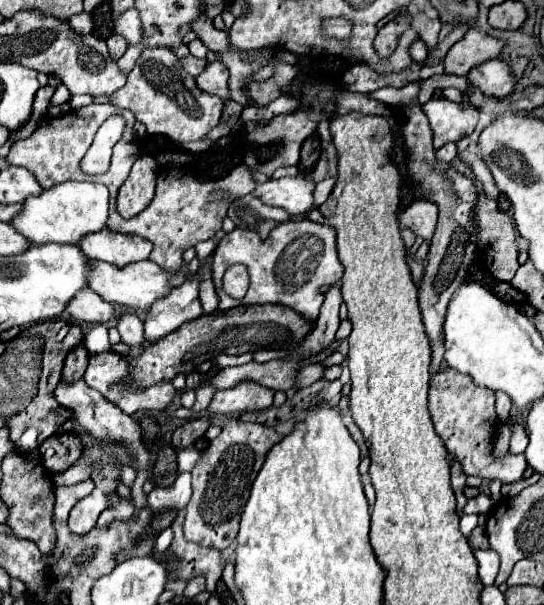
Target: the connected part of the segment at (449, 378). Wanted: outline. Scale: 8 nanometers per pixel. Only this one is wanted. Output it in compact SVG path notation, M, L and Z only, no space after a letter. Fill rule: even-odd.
M454 369L440 371L430 381L430 415L436 427L436 433L444 441L448 453L458 459L466 475L478 475L482 479L500 479L502 483L518 481L526 469L524 455L506 455L504 459L494 459L488 449L488 439L498 429L494 413L494 391L478 387L470 375L462 375Z

